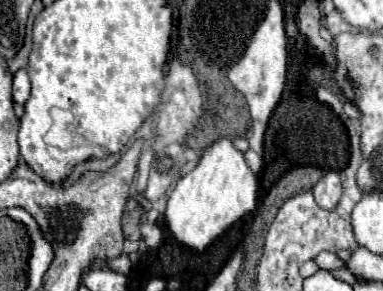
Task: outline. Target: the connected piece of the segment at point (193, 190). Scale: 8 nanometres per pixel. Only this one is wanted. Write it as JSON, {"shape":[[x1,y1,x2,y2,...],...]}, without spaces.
{"shape":[[219,137,207,149,195,169,191,169,173,189,165,221,173,237,195,251,203,251,227,227,231,227,245,213,255,211,257,205,257,177,249,169,243,153,229,137]]}

